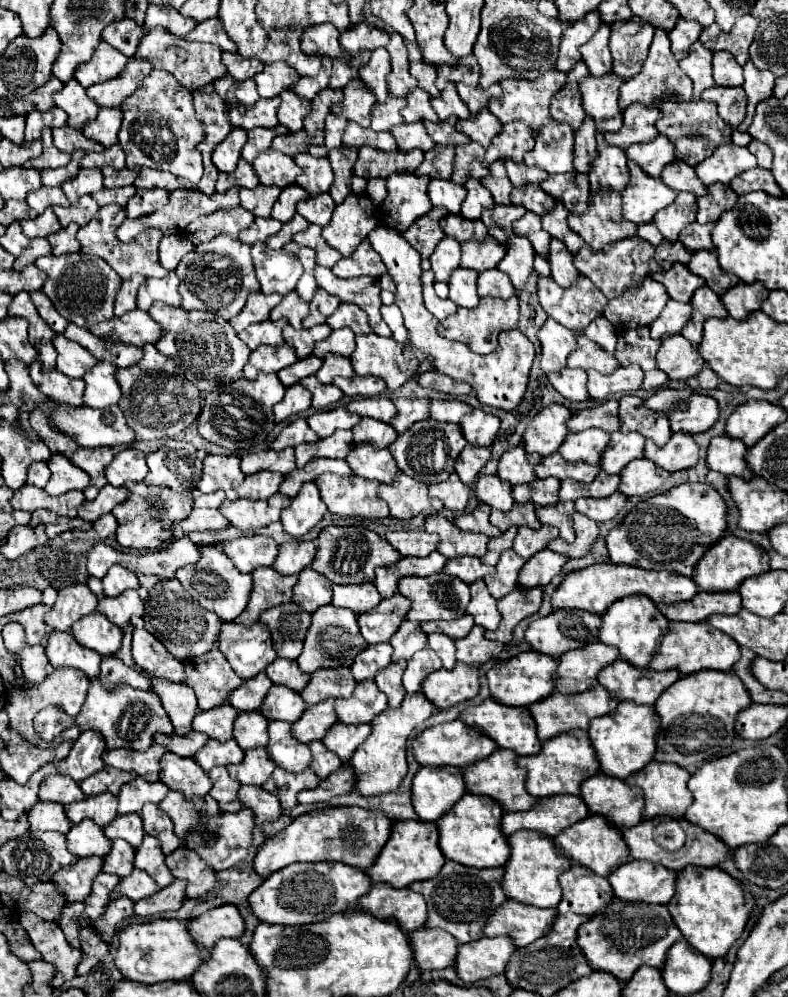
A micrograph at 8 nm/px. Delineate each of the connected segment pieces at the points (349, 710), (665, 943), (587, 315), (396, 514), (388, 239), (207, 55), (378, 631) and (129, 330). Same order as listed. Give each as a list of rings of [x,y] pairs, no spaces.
[[[374,681],[358,683],[350,699],[336,699],[338,719],[346,725],[370,723],[376,715],[380,715],[388,707],[386,695],[378,691]]]
[[[612,901],[590,921],[586,921],[578,931],[578,945],[582,947],[586,959],[594,971],[608,971],[620,981],[628,981],[638,967],[652,965],[662,967],[666,963],[666,951],[682,939],[682,933],[674,925],[666,905],[652,903],[630,903]]]
[[[582,275],[570,289],[562,289],[552,279],[540,277],[538,299],[552,319],[576,333],[582,333],[588,323],[600,317],[608,305],[602,291],[598,291],[598,287],[594,287],[594,283]]]
[[[398,473],[394,485],[380,485],[380,499],[390,507],[394,519],[412,519],[420,513],[440,513],[444,503],[428,495],[428,487],[410,479],[404,473]]]
[[[380,223],[380,227],[376,227],[374,231],[370,231],[366,235],[366,241],[382,257],[392,281],[398,287],[396,305],[400,307],[400,311],[404,315],[408,339],[422,353],[428,353],[434,357],[434,369],[438,373],[450,375],[456,381],[468,383],[478,393],[480,403],[496,407],[496,409],[504,409],[504,411],[514,411],[520,405],[520,401],[524,399],[524,393],[528,387],[530,367],[532,367],[534,353],[536,353],[532,341],[518,329],[502,331],[498,337],[498,347],[490,355],[478,355],[478,353],[470,351],[470,347],[466,343],[442,337],[438,333],[440,321],[434,319],[434,315],[430,315],[430,311],[426,311],[426,307],[422,303],[422,291],[420,291],[422,289],[422,285],[420,285],[420,273],[422,273],[420,259],[422,257],[418,255],[418,251],[414,247],[410,247],[410,243],[406,239],[402,239],[402,233],[398,233],[394,227],[384,227],[384,223]]]
[[[152,31],[150,35],[144,35],[134,59],[150,61],[154,69],[164,69],[176,77],[176,81],[186,87],[186,91],[194,93],[196,89],[214,83],[216,79],[222,79],[226,73],[226,67],[220,59],[222,51],[218,45],[210,43],[190,43],[186,39],[178,39],[176,35],[170,35],[168,31]]]
[[[394,595],[390,599],[382,599],[374,609],[358,615],[360,633],[368,643],[386,643],[398,631],[398,625],[404,621],[410,611],[412,601],[404,595]]]
[[[134,309],[122,317],[98,323],[98,327],[94,327],[94,335],[112,343],[144,347],[146,343],[154,345],[162,337],[162,327],[148,313]]]

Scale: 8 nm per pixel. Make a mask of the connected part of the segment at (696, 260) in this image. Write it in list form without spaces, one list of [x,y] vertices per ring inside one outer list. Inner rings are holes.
[[[696,251],[688,263],[688,269],[694,275],[700,275],[708,281],[708,287],[712,287],[718,293],[724,293],[724,287],[718,283],[718,277],[724,275],[724,271],[718,267],[718,257],[712,251]]]

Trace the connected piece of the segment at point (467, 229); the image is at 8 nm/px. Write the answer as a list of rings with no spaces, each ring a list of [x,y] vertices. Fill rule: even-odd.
[[[446,215],[442,219],[442,231],[448,237],[454,237],[460,243],[464,243],[464,241],[484,241],[488,237],[486,227],[482,227],[480,219],[478,219],[478,223],[470,223],[468,219],[462,219],[460,215]]]

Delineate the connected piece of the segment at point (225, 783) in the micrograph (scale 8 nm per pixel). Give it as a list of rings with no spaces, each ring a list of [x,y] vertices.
[[[214,767],[208,775],[212,779],[212,791],[210,791],[210,795],[220,803],[222,811],[226,811],[226,813],[238,813],[242,809],[242,803],[238,799],[240,783],[236,779],[230,779],[226,767]]]

